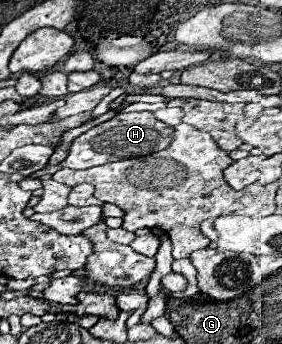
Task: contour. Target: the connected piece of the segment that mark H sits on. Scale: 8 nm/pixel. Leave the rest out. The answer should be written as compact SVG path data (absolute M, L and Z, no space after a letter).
M131 112L131 114L117 114L111 120L93 126L85 134L73 140L69 156L61 162L63 168L73 170L85 170L107 162L117 162L123 158L135 158L135 156L147 156L157 150L163 150L171 142L173 128L159 122L153 112Z

